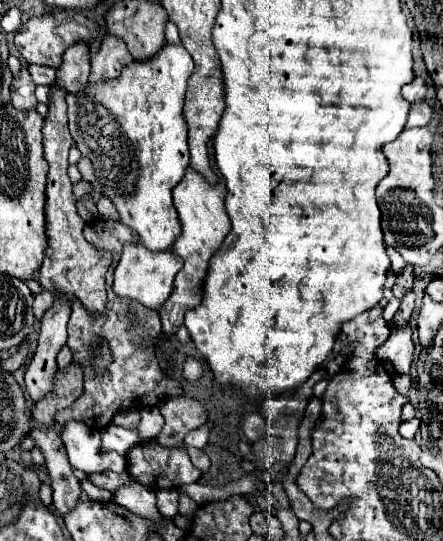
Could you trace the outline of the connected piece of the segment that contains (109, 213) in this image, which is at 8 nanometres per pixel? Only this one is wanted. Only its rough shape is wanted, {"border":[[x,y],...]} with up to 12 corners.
{"border":[[106,196],[98,200],[98,212],[106,220],[118,220],[118,212]]}

